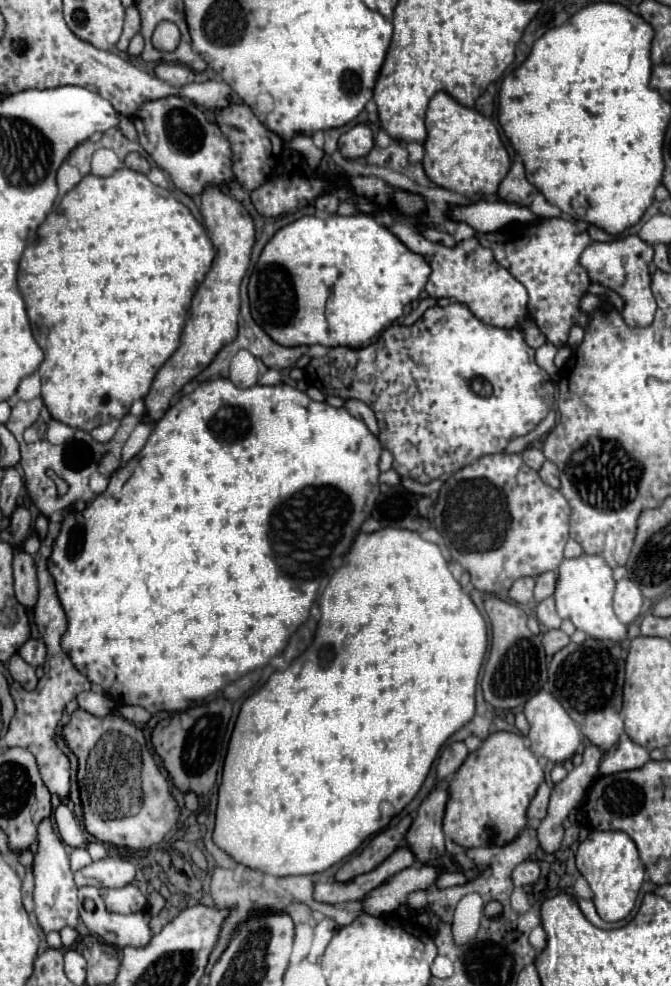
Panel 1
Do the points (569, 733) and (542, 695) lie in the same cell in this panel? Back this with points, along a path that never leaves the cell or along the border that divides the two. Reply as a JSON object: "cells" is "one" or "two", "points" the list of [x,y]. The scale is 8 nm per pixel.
{"cells":"one","points":[[561,732]]}

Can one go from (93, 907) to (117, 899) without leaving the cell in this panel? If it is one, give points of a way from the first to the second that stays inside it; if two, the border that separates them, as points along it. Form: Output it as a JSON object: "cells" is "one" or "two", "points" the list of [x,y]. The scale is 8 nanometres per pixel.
{"cells":"two","points":[[100,890],[106,909],[109,912],[127,915],[147,910]]}

